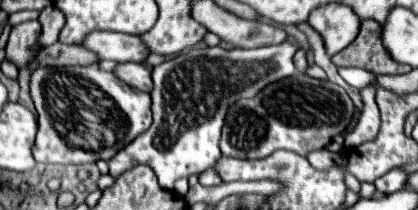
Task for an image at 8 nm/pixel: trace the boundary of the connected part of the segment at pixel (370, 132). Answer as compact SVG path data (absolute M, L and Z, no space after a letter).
M375 84L363 88L361 94L363 94L365 108L361 112L361 118L359 118L359 124L355 126L355 130L345 136L345 148L355 148L367 140L373 140L379 132L379 126L381 126L379 108L375 104Z

